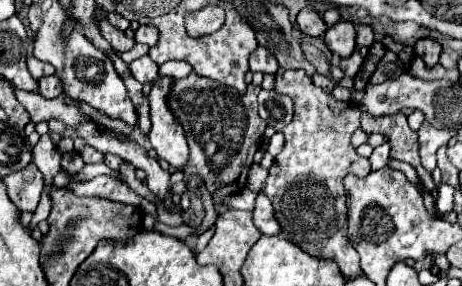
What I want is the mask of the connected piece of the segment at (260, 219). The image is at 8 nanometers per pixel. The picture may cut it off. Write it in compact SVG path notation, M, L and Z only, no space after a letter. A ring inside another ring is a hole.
M263 193L257 195L255 211L253 211L253 223L263 235L279 235L281 233L281 225L275 219L275 209Z

